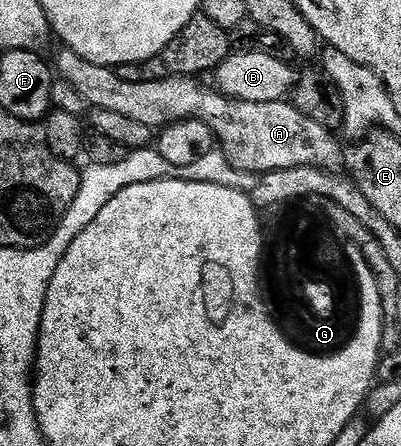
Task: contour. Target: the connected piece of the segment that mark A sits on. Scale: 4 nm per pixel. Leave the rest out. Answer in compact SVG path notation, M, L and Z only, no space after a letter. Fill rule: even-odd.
M61 49L55 62L55 71L60 78L67 80L79 93L79 97L90 108L107 113L120 113L122 117L131 117L131 121L139 121L139 125L147 125L151 129L164 129L171 123L178 123L184 119L198 119L213 130L213 138L219 144L220 150L225 152L235 169L246 171L258 177L282 171L283 169L299 169L300 167L317 167L320 171L336 172L337 166L342 166L341 147L332 139L330 128L311 121L301 110L293 106L292 102L255 103L253 101L239 101L228 99L212 86L204 87L204 82L193 77L179 79L164 79L163 81L147 81L146 83L128 83L112 67L100 67L83 57L79 53L68 49Z

